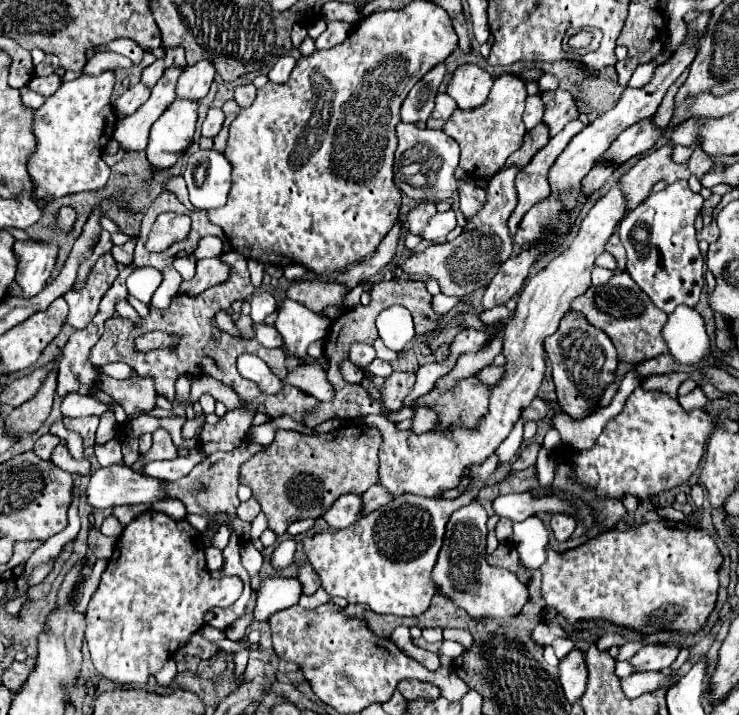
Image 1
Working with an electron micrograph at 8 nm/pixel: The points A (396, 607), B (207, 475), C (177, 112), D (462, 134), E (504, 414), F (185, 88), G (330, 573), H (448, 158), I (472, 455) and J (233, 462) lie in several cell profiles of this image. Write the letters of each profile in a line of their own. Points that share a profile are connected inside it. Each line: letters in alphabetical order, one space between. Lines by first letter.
A G
B J
C
D
E I
F
H

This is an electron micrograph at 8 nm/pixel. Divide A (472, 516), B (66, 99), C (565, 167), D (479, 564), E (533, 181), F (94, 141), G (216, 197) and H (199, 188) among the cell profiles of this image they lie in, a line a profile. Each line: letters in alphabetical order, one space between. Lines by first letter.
A D
B F
C
E
G H

